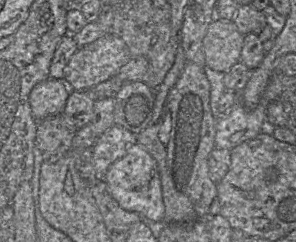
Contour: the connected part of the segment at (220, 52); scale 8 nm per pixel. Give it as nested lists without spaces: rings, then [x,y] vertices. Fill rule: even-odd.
[[[232,20],[212,21],[203,40],[206,66],[227,73],[240,61],[244,36]]]

